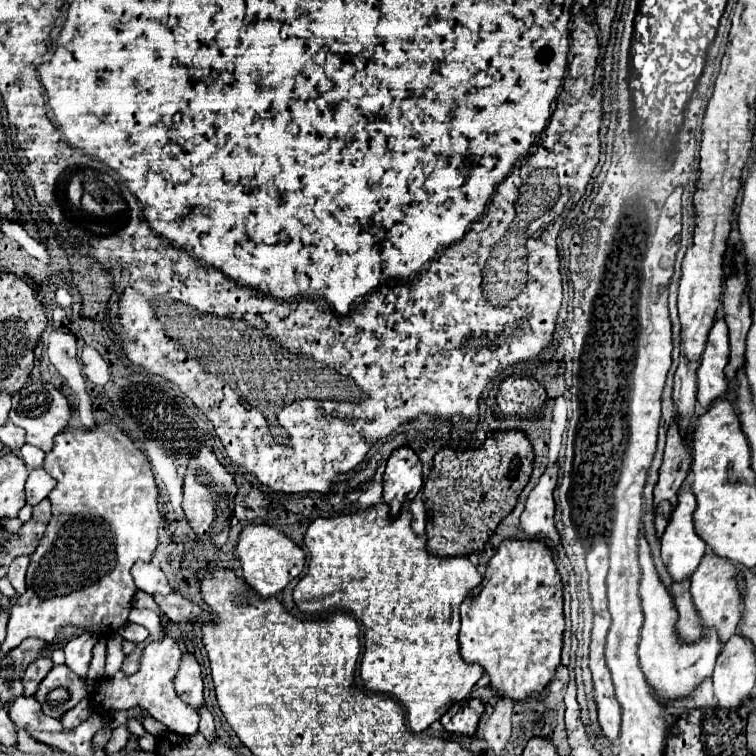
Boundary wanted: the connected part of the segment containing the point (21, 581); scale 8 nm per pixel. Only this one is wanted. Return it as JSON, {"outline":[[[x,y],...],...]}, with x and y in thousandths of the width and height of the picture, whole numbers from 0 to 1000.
{"outline":[[[22,735],[12,749],[12,770],[22,780],[22,786],[33,783],[33,754],[38,749],[38,735]]]}

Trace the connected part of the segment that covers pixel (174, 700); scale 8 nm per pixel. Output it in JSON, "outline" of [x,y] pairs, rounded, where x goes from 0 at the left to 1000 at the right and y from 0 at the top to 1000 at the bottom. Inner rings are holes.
{"outline":[[[216,844],[213,849],[196,852],[187,862],[187,878],[184,878],[184,886],[179,892],[168,894],[168,892],[163,892],[163,886],[157,886],[157,889],[152,889],[152,894],[134,897],[128,902],[131,913],[126,918],[126,929],[134,929],[134,942],[144,944],[144,939],[155,942],[155,939],[187,934],[193,943],[208,950],[228,968],[234,968],[239,974],[250,974],[250,971],[261,968],[263,944],[255,942],[255,937],[250,937],[234,921],[231,907],[229,907],[231,892],[234,892],[237,878],[239,878],[239,868],[242,865],[239,865],[234,849],[226,844]],[[205,942],[210,942],[210,944],[205,944]]]}

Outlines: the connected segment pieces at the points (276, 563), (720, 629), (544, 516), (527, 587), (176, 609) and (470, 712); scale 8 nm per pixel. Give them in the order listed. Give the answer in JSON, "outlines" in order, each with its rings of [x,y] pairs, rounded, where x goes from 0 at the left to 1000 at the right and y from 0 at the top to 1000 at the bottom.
{"outlines":[[[[353,693],[324,696],[316,706],[316,717],[313,717],[311,728],[313,728],[313,741],[319,743],[319,751],[321,751],[324,770],[345,791],[356,791],[356,788],[364,788],[366,783],[372,783],[403,751],[401,728],[396,722],[390,722],[377,706],[372,706],[369,701],[364,701]]],[[[933,733],[925,751],[914,762],[914,788],[917,799],[922,804],[922,812],[927,817],[930,833],[948,833],[954,854],[975,836],[975,825],[980,820],[980,788],[975,772],[970,772],[970,757],[972,746],[967,741],[951,738],[946,733]]],[[[737,614],[721,622],[713,640],[700,653],[694,675],[689,680],[689,698],[700,712],[724,712],[731,720],[739,720],[739,706],[731,693],[734,640],[737,640]]],[[[676,714],[660,722],[657,733],[644,743],[644,757],[636,775],[610,799],[610,868],[620,878],[634,878],[647,894],[647,907],[657,921],[671,921],[679,929],[692,929],[708,915],[718,915],[734,894],[745,844],[745,780],[742,762],[731,746],[729,728],[705,714]]],[[[226,783],[224,788],[205,788],[205,796],[210,799],[210,804],[218,810],[218,815],[226,823],[253,823],[253,820],[263,820],[263,823],[279,823],[282,815],[276,810],[271,810],[269,804],[263,804],[261,799],[255,799],[253,794]]],[[[618,923],[610,931],[599,931],[599,937],[594,937],[594,942],[583,950],[583,958],[594,971],[626,974],[636,944],[639,944],[636,926]]]]}

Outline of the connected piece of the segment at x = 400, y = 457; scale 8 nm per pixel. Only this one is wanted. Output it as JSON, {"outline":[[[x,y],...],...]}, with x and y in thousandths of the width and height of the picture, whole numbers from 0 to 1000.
{"outline":[[[525,593],[512,608],[507,627],[507,664],[515,667],[517,683],[525,683],[560,643],[557,608],[544,593]]]}

